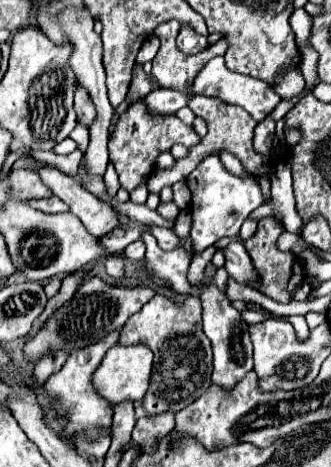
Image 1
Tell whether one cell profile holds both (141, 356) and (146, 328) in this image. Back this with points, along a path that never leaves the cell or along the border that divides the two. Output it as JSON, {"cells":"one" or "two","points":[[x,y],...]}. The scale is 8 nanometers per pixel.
{"cells":"two","points":[[119,344],[126,346],[143,343],[153,351],[154,360],[150,388],[143,402]]}

